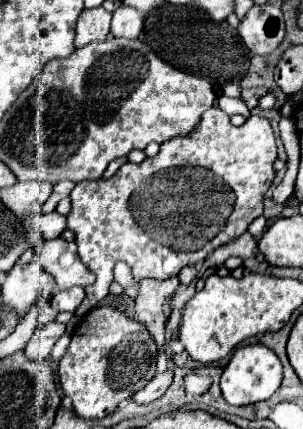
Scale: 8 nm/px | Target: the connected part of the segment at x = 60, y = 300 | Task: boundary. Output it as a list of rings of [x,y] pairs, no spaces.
[[[72,287],[72,289],[66,289],[66,291],[56,291],[52,295],[52,301],[50,305],[56,309],[56,311],[76,311],[78,305],[82,303],[84,299],[84,289],[82,287]]]

